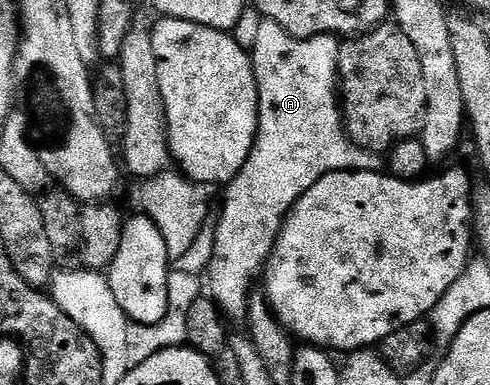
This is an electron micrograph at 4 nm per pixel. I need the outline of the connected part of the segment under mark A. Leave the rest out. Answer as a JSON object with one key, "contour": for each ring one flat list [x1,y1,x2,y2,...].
{"contour":[[264,19,257,32,252,33,251,59,259,90,259,126,251,154,239,174,224,189,225,205,217,220,217,233,213,236,213,257,209,260,207,292,222,317,244,321,249,315,249,298,253,279,262,275,269,256,281,233,283,218,295,202,319,178,332,172,376,172,383,160,372,148,360,148,349,139,343,123,343,108,339,103,338,37,312,36,306,40,295,38,274,20]]}

